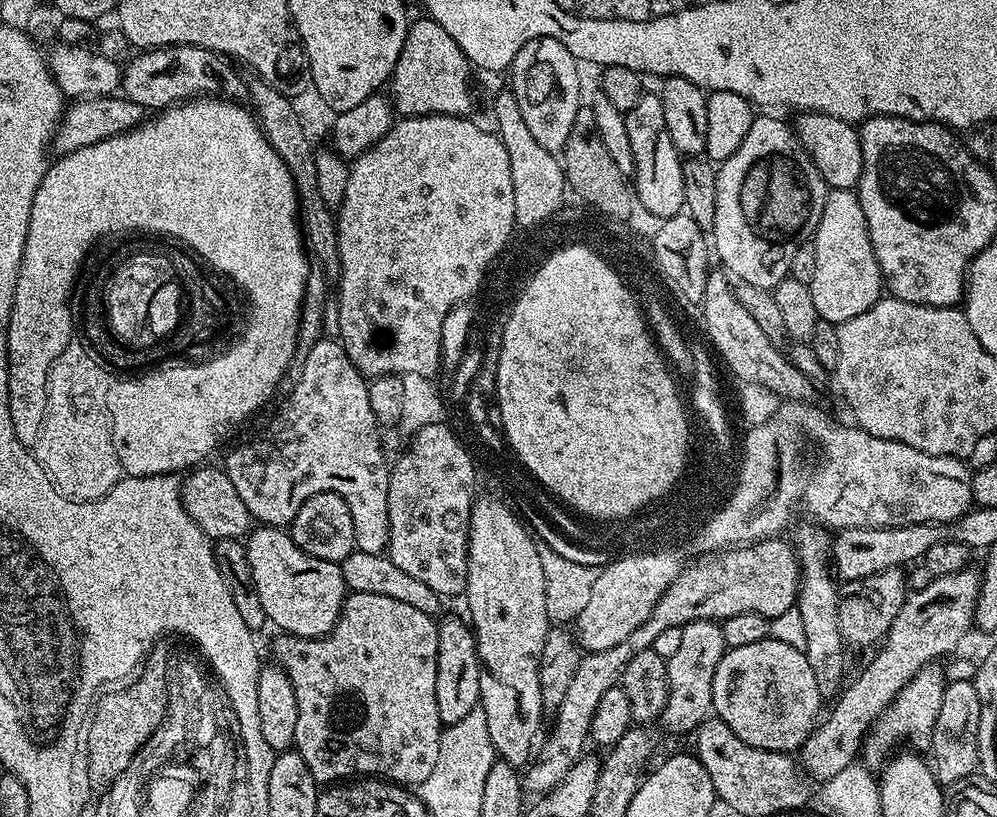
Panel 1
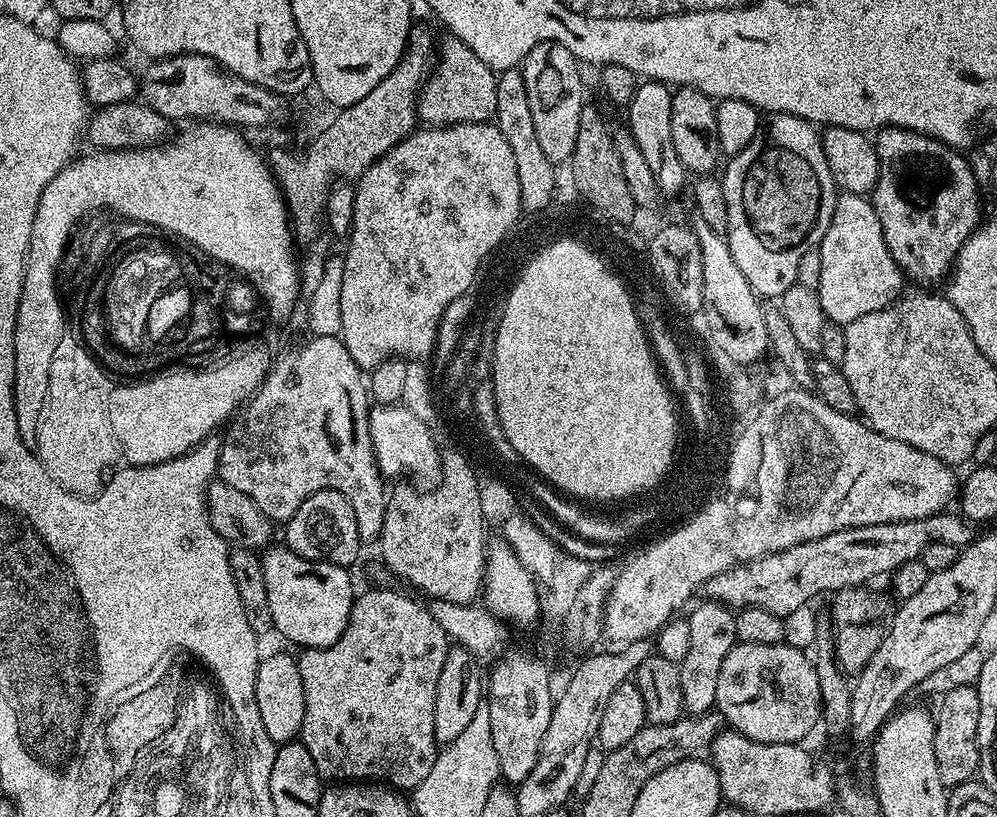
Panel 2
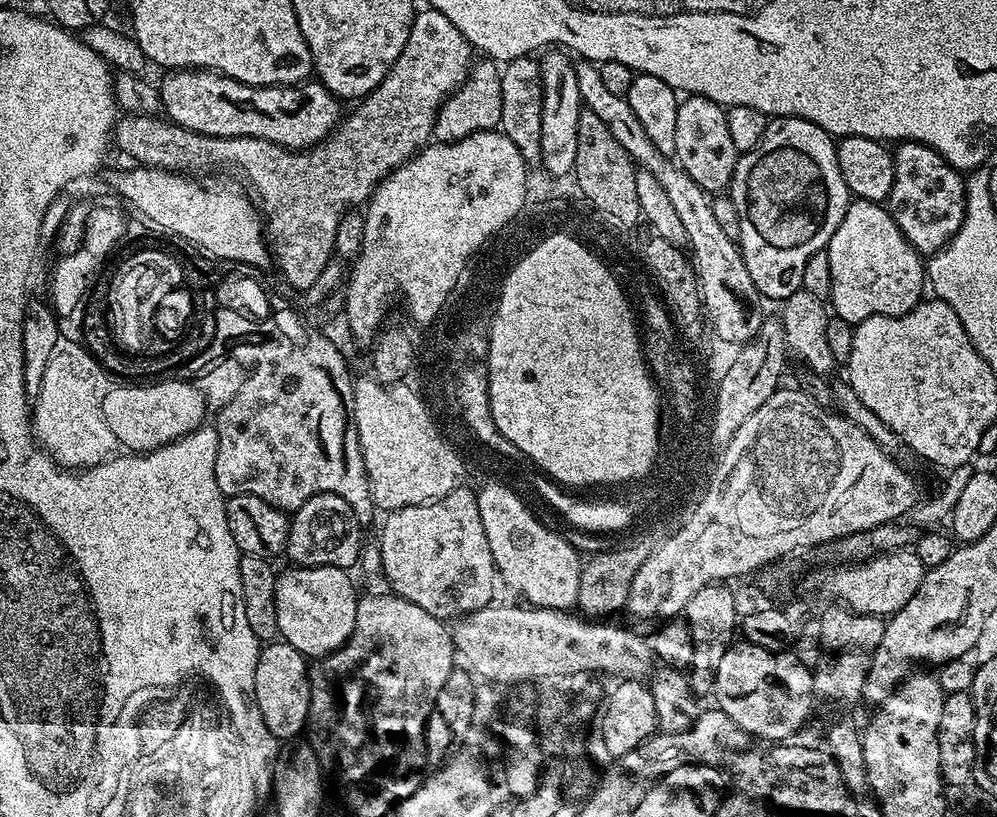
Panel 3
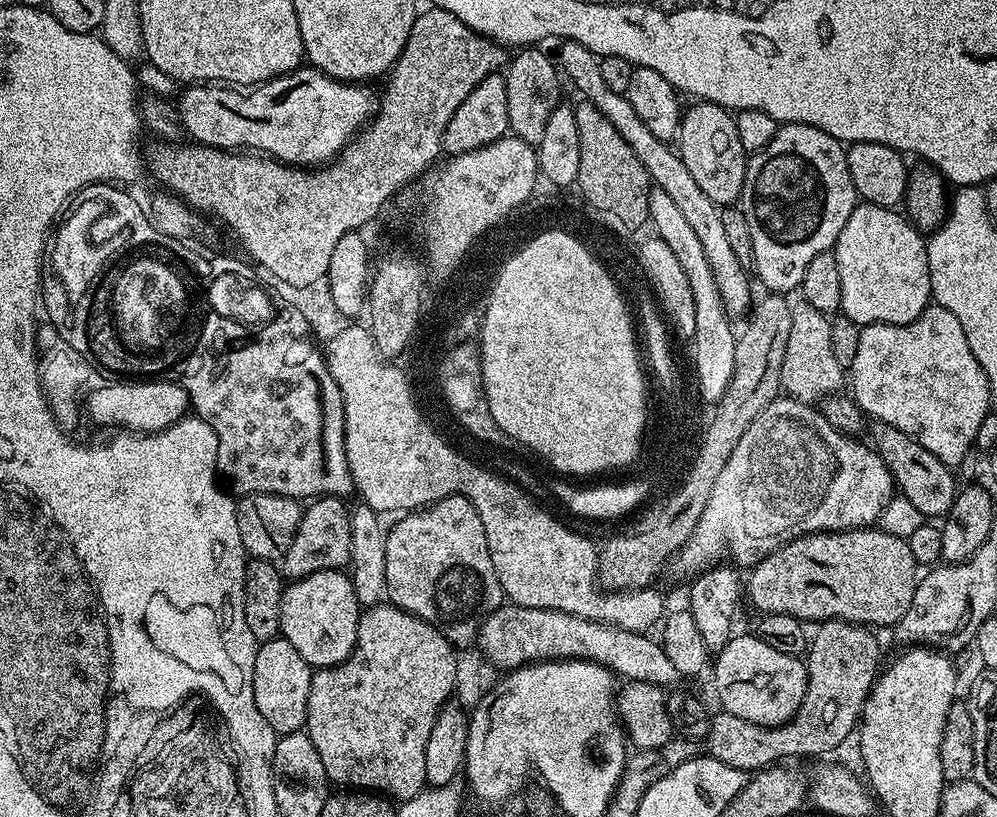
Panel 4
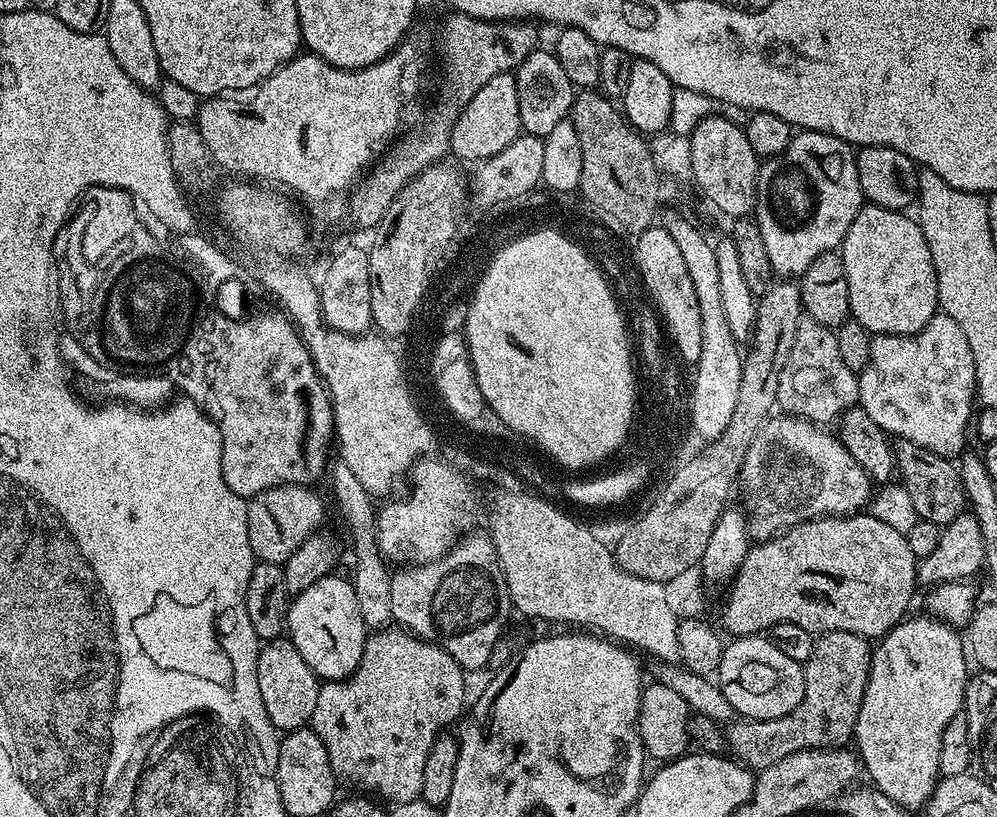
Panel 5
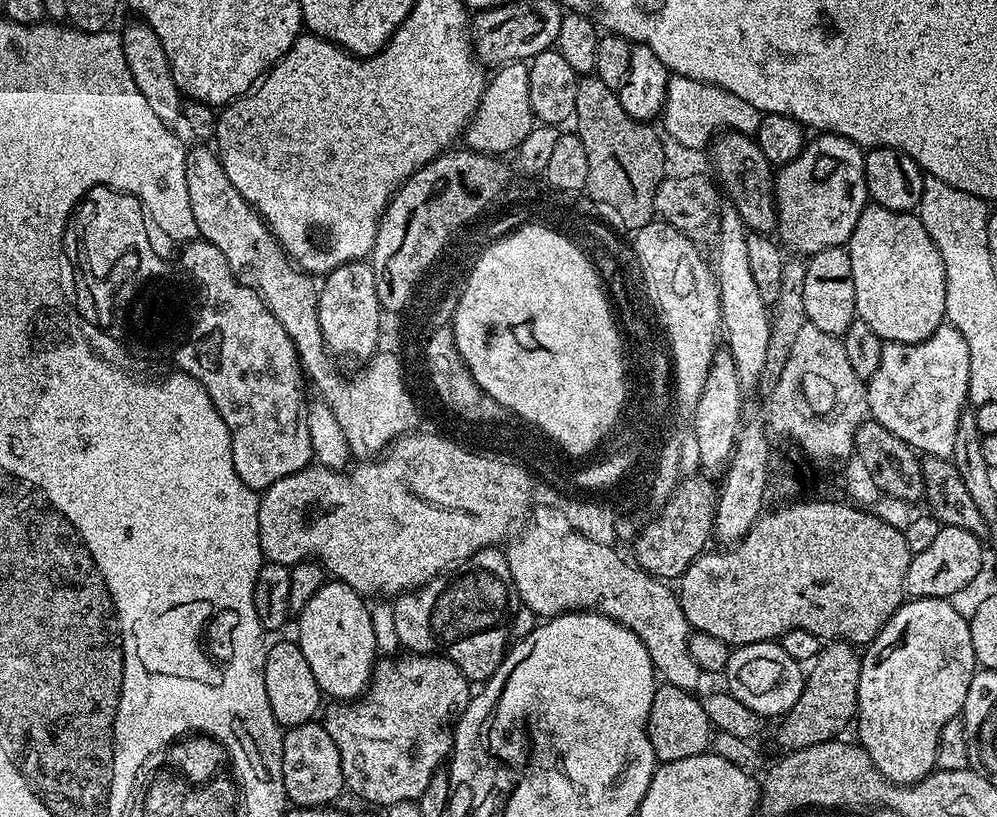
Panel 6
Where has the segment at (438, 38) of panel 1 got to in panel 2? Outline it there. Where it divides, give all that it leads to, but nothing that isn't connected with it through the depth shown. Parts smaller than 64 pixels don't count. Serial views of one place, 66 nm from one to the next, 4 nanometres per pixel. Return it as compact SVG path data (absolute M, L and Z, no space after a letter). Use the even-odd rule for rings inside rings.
M451 34L438 40L438 59L434 71L416 98L416 114L421 125L448 128L451 124L482 124L491 121L498 106L497 73L493 72L470 46Z

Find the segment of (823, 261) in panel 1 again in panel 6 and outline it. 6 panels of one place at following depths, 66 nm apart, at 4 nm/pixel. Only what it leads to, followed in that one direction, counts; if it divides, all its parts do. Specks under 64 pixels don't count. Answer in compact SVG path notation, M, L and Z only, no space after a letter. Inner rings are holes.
M869 203L862 210L862 214L858 218L858 226L854 226L846 247L850 254L850 271L854 274L854 302L856 303L857 317L862 322L866 322L866 326L870 326L870 330L874 330L874 334L878 334L881 340L889 344L917 344L930 338L930 334L934 334L934 330L938 330L940 325L945 323L946 266L942 266L942 254L938 254L938 246L934 246L930 234L926 234L926 226L922 226L919 215L912 212L886 210L882 206Z

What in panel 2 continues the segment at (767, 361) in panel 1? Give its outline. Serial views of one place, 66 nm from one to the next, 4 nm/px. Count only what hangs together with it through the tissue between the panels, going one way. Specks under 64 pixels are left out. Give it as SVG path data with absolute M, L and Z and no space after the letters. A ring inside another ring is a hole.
M697 219L694 231L702 250L702 286L704 302L710 306L710 315L714 338L712 342L722 346L723 355L736 364L752 364L760 360L769 351L768 335L764 325L764 308L761 302L752 300L753 292L748 292L750 282L744 283L742 270L730 254L727 239L721 233L706 226L706 222Z

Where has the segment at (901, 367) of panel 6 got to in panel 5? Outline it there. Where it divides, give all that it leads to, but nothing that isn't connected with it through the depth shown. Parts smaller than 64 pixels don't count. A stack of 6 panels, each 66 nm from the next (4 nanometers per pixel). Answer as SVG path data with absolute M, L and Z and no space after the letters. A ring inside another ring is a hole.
M937 311L936 315L930 318L928 325L912 336L873 335L870 358L866 362L864 369L858 374L858 379L860 382L859 407L864 408L866 414L870 414L870 418L874 418L874 422L878 422L878 426L882 426L882 430L888 433L889 437L909 440L918 446L925 447L926 450L933 451L934 454L949 458L959 457L965 451L964 439L967 438L968 432L970 436L970 421L974 416L972 404L977 403L976 371L974 370L974 354L970 354L970 342L966 342L966 334L962 334L962 326L958 326L958 322L954 322L954 318L950 318L945 312Z

